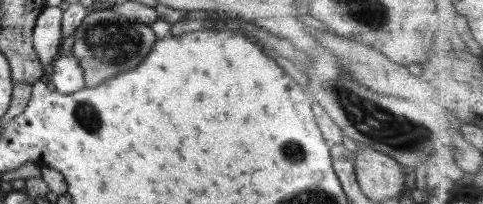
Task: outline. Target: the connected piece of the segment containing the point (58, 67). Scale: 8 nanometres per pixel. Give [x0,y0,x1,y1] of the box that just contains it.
[48,51,85,95]

